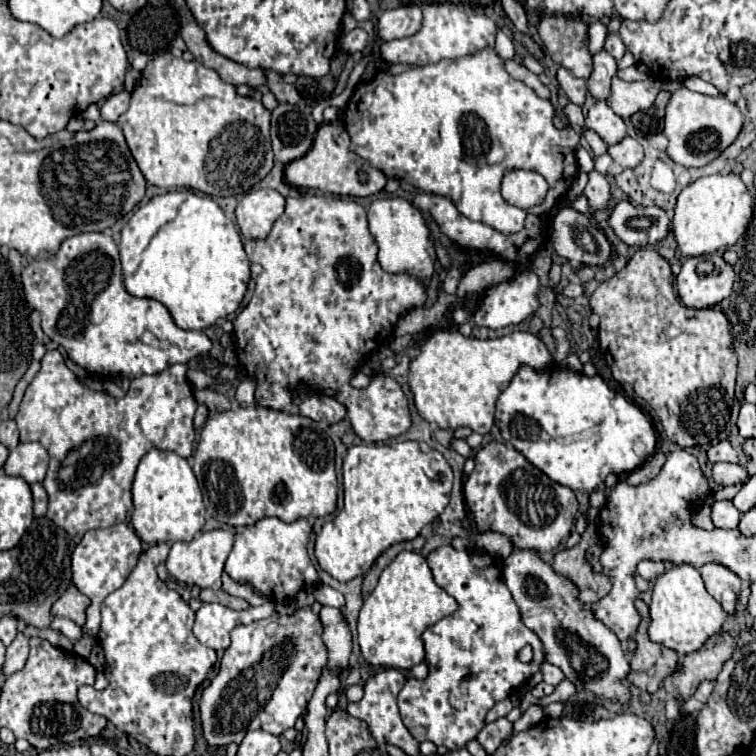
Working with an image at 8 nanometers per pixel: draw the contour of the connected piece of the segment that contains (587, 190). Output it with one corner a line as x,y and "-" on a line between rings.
596,169
590,171
588,173
588,183
584,187
584,195
588,197
592,209
604,209
608,205
608,199
610,199
608,179
602,173
598,173

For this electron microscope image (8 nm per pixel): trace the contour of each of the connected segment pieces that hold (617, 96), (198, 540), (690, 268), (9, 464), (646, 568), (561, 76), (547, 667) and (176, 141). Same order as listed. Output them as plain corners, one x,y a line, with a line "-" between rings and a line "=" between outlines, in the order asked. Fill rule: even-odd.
618,75
612,79
612,95
610,95
610,107
616,115
622,119
628,119
630,115
638,111
646,111
652,107
658,91
662,89
662,81
658,79
646,79
646,81
624,81
=
214,529
214,531
198,533
190,543
174,543
166,559
168,575
180,583
196,585
200,589
220,589
222,587
220,575
224,569
224,561
232,549
232,541
234,541
234,535
230,531
=
720,253
690,257
682,263
676,289
686,307
714,307
732,293
734,271
=
20,443
10,451
10,457
4,465
6,475
22,477
26,483
44,481
48,469
48,451
40,443
=
642,561
638,565
638,575
646,581
654,581
656,577
660,577
664,573
664,563
662,561
=
560,67
560,69
558,69
558,83
560,83
562,91
568,95
568,99
570,99
572,103
584,105
586,93
588,93
584,79
578,79
578,77
574,77
568,69
=
546,659
542,661
542,665
540,665
540,671
542,671
542,679
544,679
544,683
550,683
550,685
558,685
558,683
564,679
562,671
560,671
556,665
548,663
=
170,53
154,57
132,91
130,109
118,119
124,131
126,143
148,183
164,189
194,189
204,195
232,197
244,195
258,185
274,165
274,151
270,143
270,111
252,97
240,97
236,87
222,83
214,69
204,67
198,61
176,59
-
172,109
178,109
174,113

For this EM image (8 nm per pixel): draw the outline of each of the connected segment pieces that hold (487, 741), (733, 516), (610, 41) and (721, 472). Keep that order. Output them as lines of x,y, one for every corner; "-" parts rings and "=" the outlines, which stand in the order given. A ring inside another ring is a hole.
502,717
502,719
496,719
494,723
484,725
484,729
478,733
476,739
486,749
486,753
494,753
498,749
498,745
506,737
510,737
510,733
512,733
512,723
506,717
=
716,501
712,505
712,521
720,529
736,529
740,521
740,511
732,501
=
618,33
606,37
606,45
604,45
604,49
606,49
616,61
620,61
620,59
624,57
624,53
626,53
626,47
624,47
624,43
622,43
622,39
620,39
=
716,463
712,467
712,479
718,485
736,485
736,483
746,483
750,479
748,471
738,465
738,463

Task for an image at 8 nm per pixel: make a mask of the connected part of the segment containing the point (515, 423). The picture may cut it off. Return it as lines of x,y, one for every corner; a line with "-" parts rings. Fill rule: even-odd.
520,367
496,403
496,427
506,443
518,447
540,471
574,491
592,493
614,473
642,467
656,451
650,417
634,403
618,397
602,377
586,377
568,369
536,373

